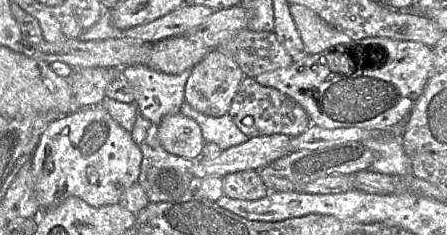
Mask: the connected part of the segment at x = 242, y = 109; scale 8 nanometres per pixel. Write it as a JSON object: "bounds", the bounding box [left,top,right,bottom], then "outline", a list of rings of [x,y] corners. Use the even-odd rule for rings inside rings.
{"bounds":[227,77,313,138],"outline":[[[253,77],[243,78],[227,115],[249,138],[272,134],[284,134],[292,138],[313,124],[304,108],[294,99],[275,88],[260,85]]]}

